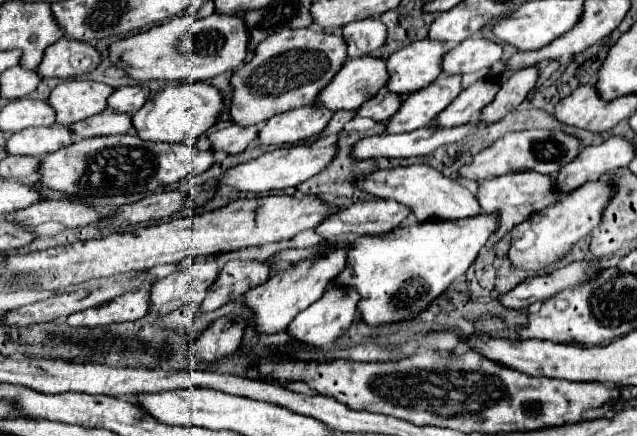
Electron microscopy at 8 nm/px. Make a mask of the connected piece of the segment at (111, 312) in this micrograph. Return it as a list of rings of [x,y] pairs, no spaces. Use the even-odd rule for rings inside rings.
[[[134,291],[124,293],[104,305],[74,313],[68,317],[68,325],[72,327],[106,327],[116,321],[136,321],[150,313],[150,293]]]

